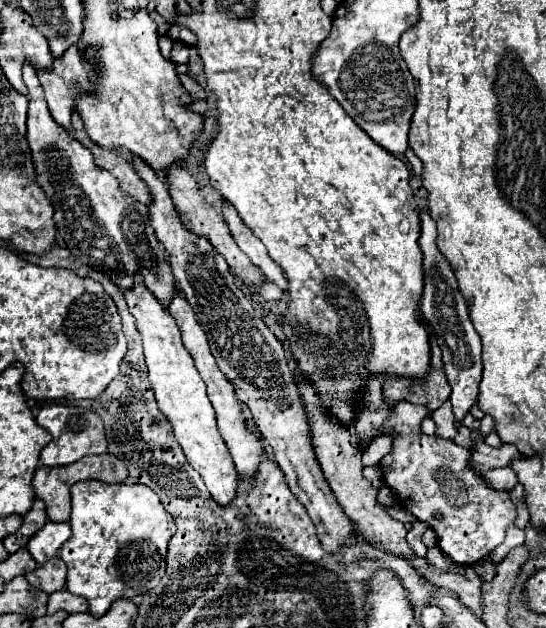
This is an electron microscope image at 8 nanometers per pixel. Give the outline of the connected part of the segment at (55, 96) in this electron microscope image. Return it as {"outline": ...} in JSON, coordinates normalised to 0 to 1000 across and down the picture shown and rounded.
{"outline":[[[128,75],[114,94],[99,94],[99,107],[92,113],[66,116],[99,193],[136,218],[132,180],[139,177],[139,158],[172,142],[172,135],[165,135],[165,113],[150,97],[143,75]]]}

